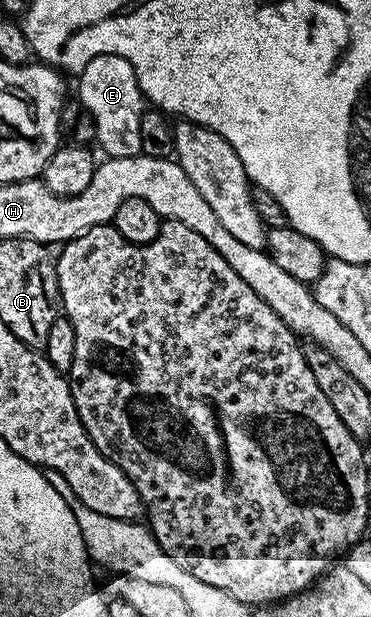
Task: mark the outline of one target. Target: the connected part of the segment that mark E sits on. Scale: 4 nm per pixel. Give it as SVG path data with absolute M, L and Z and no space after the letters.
M100 54L96 58L92 58L92 62L88 62L88 66L84 66L82 72L77 73L76 80L78 80L78 96L76 96L76 100L77 103L86 107L88 114L92 114L92 122L96 126L94 139L97 147L102 147L106 151L105 155L110 158L115 156L128 158L129 156L142 155L140 118L144 111L144 97L138 88L136 74L132 70L130 63L116 54Z

